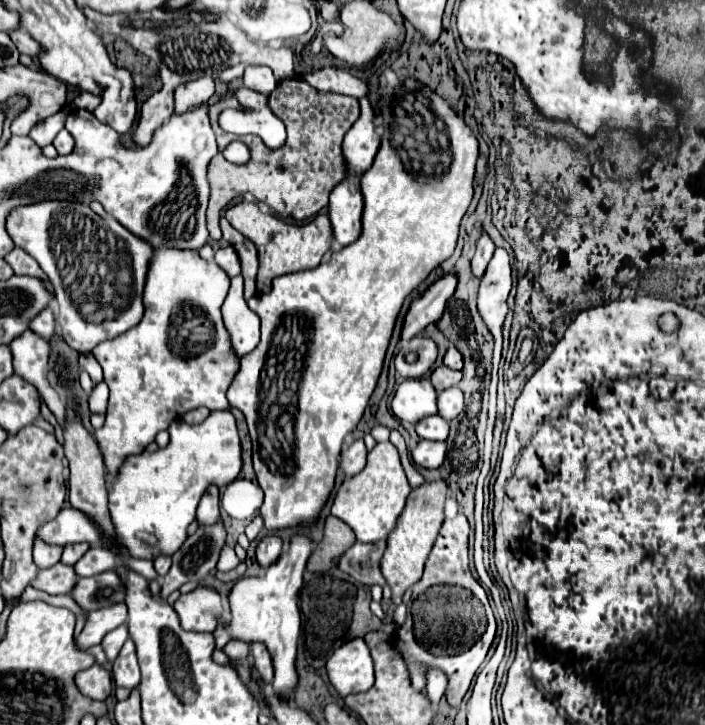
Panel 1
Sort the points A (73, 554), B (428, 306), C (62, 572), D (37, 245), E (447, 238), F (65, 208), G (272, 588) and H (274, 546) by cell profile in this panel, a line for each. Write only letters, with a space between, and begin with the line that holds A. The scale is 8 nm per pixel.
A
B
C
D F
E
G
H

